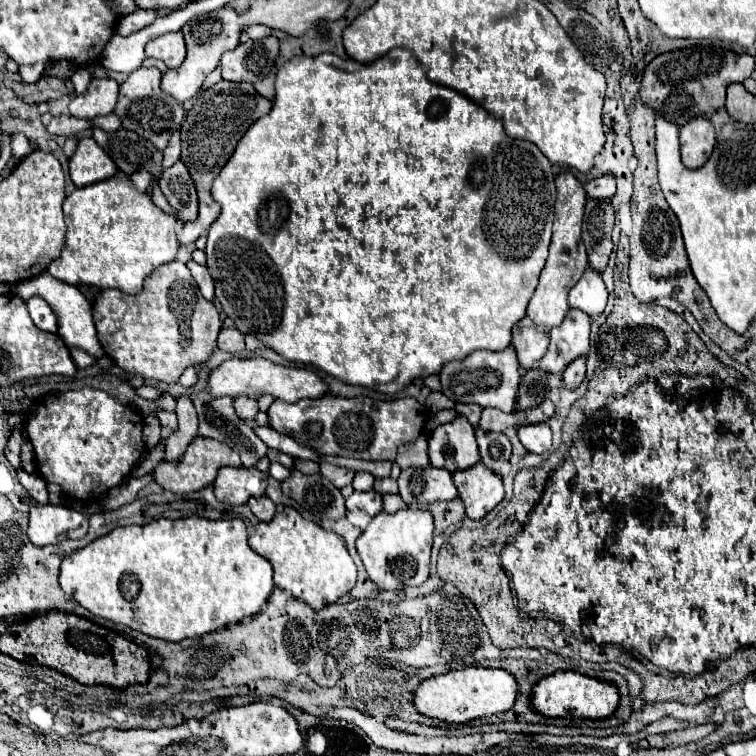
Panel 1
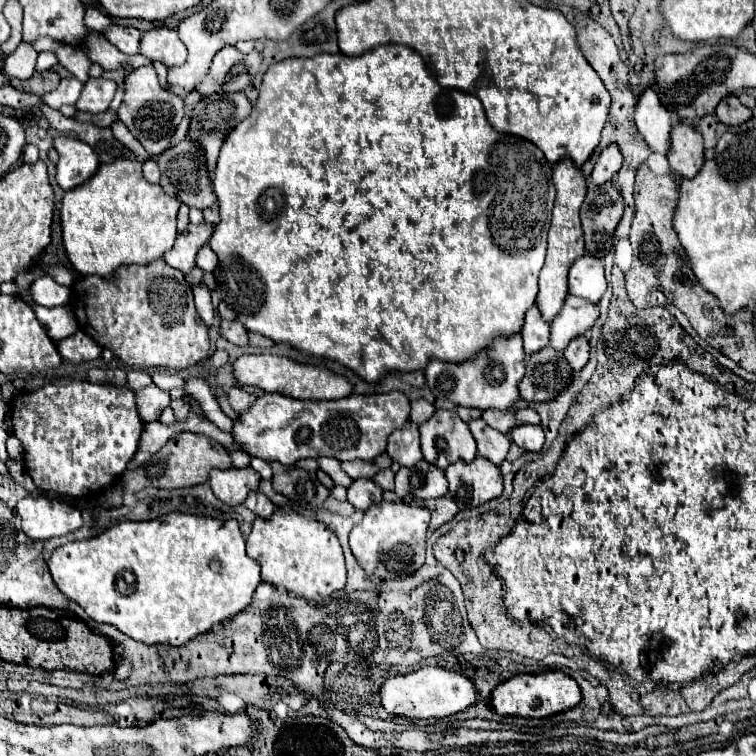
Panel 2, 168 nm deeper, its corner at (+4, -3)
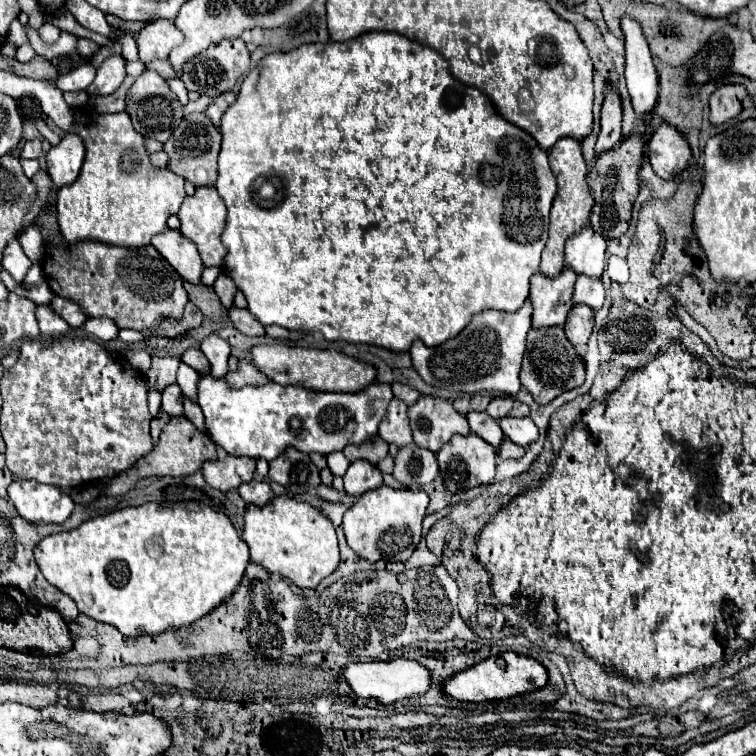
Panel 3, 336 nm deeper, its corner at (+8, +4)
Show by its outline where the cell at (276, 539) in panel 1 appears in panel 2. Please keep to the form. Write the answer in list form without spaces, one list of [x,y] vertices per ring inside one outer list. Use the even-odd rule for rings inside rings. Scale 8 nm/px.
[[[288,505],[276,509],[270,519],[256,517],[246,539],[246,553],[258,561],[262,581],[284,587],[306,601],[320,603],[346,585],[346,561],[336,533],[320,521],[294,513]]]

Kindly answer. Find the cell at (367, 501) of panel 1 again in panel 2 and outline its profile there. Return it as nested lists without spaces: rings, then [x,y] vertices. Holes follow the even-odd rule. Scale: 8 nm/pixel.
[[[356,479],[348,489],[348,501],[354,505],[354,509],[366,511],[382,501],[382,489],[372,479]]]

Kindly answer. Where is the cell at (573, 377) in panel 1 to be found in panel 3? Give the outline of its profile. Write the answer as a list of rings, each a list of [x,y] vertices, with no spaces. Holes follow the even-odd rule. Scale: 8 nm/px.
[[[574,304],[572,310],[568,312],[568,320],[564,324],[568,340],[576,348],[582,348],[588,342],[592,328],[594,328],[594,310],[588,308],[586,304]]]

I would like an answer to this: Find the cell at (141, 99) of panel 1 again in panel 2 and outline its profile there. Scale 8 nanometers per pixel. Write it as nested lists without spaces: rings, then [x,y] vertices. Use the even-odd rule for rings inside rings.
[[[152,65],[132,69],[124,79],[124,99],[118,109],[118,119],[130,129],[130,133],[144,145],[144,149],[156,157],[166,151],[172,133],[184,117],[184,101],[174,93],[160,87]]]

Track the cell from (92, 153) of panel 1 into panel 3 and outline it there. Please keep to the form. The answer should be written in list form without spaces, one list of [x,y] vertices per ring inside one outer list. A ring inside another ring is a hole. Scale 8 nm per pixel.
[[[66,134],[58,146],[46,152],[46,172],[56,188],[72,184],[84,162],[84,142],[76,134]]]

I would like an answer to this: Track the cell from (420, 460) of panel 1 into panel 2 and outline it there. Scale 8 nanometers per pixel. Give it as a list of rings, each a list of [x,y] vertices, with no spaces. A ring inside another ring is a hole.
[[[408,423],[388,437],[388,455],[404,467],[414,467],[422,459],[420,433],[416,423]]]

